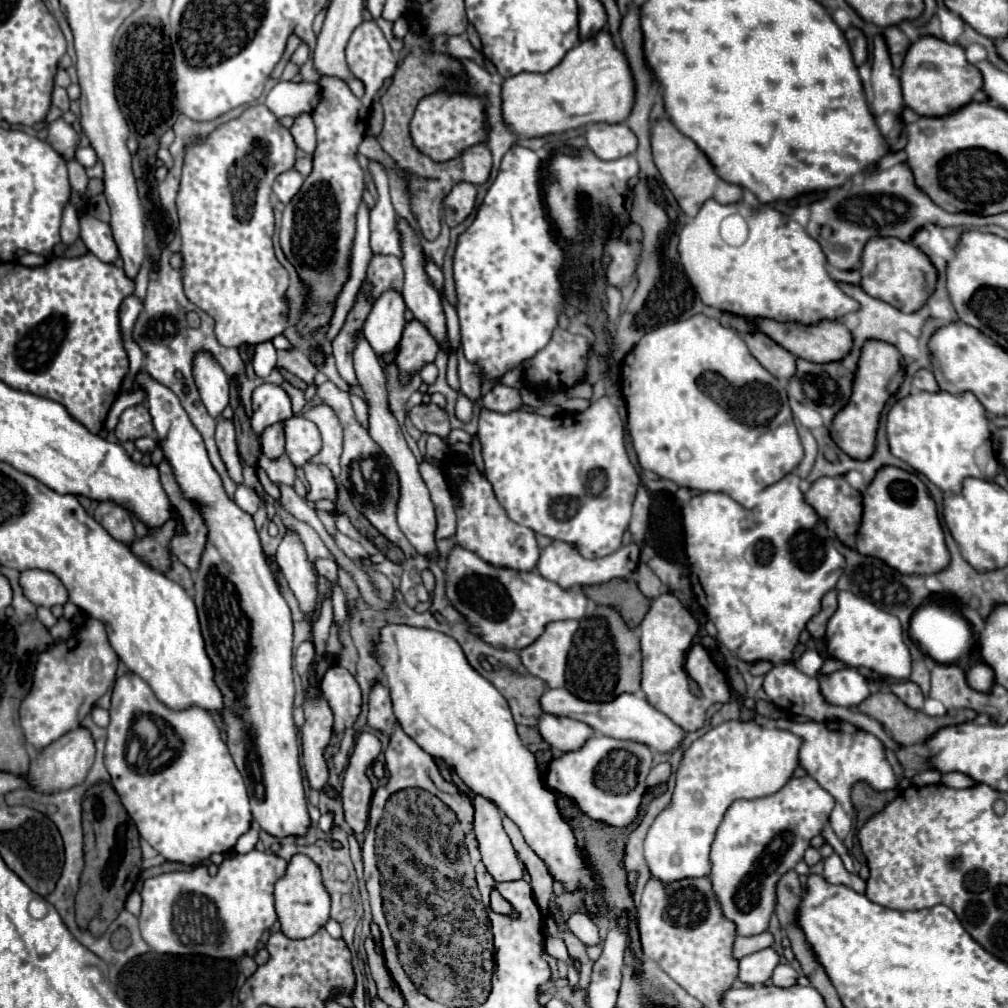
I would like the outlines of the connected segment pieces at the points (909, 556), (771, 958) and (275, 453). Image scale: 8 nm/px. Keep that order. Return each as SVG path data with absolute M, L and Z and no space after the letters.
M882 467L862 495L864 515L858 529L858 553L878 557L906 575L934 575L948 567L950 553L946 549L936 503L918 475L898 467Z
M762 949L740 959L738 979L748 985L762 985L770 979L774 967L780 963L780 955L774 949Z
M282 421L270 425L264 429L264 433L260 435L262 441L262 449L270 459L276 459L284 453L284 429L282 429Z

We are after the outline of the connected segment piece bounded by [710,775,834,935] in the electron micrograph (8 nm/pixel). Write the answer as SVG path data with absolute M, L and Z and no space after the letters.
M794 777L790 779L778 793L752 799L752 801L734 801L716 831L716 839L712 843L712 885L714 893L722 905L724 915L736 923L738 935L758 935L768 929L770 917L776 909L776 885L780 877L792 871L798 861L804 859L804 851L810 847L810 841L822 833L828 817L834 809L834 797L822 789L812 777Z

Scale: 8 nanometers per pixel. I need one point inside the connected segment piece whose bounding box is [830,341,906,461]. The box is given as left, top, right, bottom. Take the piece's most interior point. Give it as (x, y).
(880, 373)

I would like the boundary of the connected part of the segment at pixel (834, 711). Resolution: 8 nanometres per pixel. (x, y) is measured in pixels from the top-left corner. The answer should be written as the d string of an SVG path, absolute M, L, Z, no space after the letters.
M790 663L774 665L774 667L766 673L766 677L764 677L764 691L766 691L766 695L768 695L778 707L782 707L784 711L788 711L788 713L792 713L792 715L800 715L800 717L806 717L806 719L812 719L812 721L840 719L840 721L848 721L848 723L852 723L852 725L858 725L860 729L872 731L872 733L878 735L880 739L886 739L886 737L888 737L888 733L884 731L884 727L882 727L876 719L872 719L872 717L868 717L868 715L864 715L864 713L860 713L860 711L856 711L856 709L850 709L850 707L830 705L830 703L824 699L822 691L820 691L818 679L804 675L800 669L796 669L796 667L790 665Z

